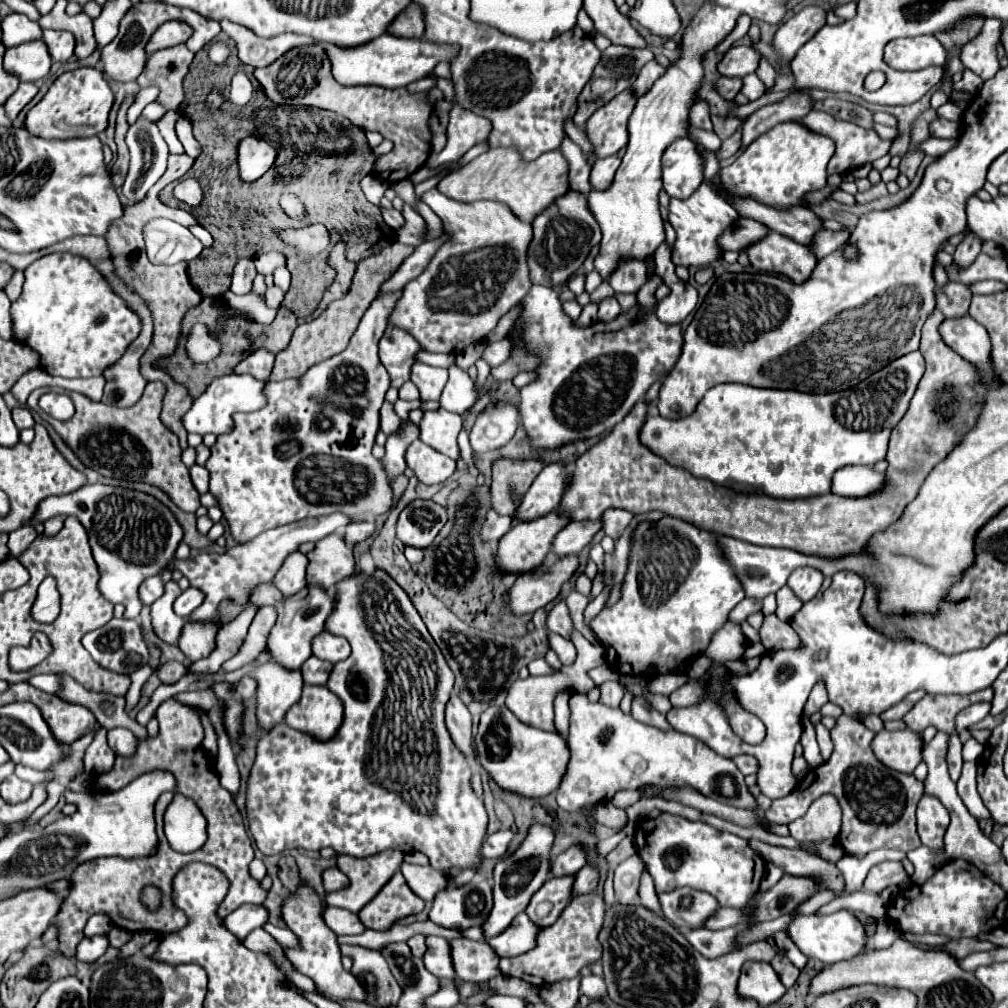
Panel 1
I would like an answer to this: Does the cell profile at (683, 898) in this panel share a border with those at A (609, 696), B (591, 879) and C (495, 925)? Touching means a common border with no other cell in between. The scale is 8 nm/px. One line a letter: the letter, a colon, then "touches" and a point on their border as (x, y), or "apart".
A: apart
B: apart
C: apart

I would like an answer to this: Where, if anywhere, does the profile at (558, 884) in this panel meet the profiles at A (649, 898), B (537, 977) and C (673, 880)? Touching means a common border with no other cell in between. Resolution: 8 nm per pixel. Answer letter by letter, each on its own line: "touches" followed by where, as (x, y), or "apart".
A: apart
B: touches (558, 916)
C: apart

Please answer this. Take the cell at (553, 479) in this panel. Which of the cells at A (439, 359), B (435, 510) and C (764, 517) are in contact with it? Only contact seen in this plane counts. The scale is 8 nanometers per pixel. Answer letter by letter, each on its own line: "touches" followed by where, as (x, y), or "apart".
A: apart
B: apart
C: touches (563, 492)

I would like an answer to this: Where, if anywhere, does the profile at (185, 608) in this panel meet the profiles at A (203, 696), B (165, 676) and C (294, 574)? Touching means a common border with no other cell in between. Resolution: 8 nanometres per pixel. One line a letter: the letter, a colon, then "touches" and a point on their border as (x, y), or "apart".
A: apart
B: apart
C: apart

